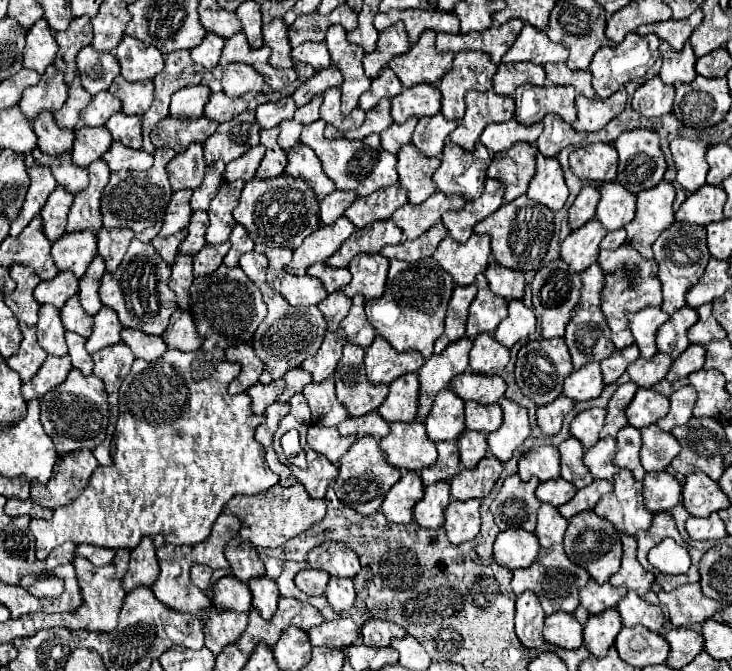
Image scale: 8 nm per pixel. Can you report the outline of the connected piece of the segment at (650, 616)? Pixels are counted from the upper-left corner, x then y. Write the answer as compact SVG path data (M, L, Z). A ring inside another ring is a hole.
M628 591L626 597L618 603L616 609L620 611L624 627L644 625L644 627L648 627L652 631L660 631L660 627L664 625L662 609L656 607L656 605L650 605L642 597L634 595L634 591Z

